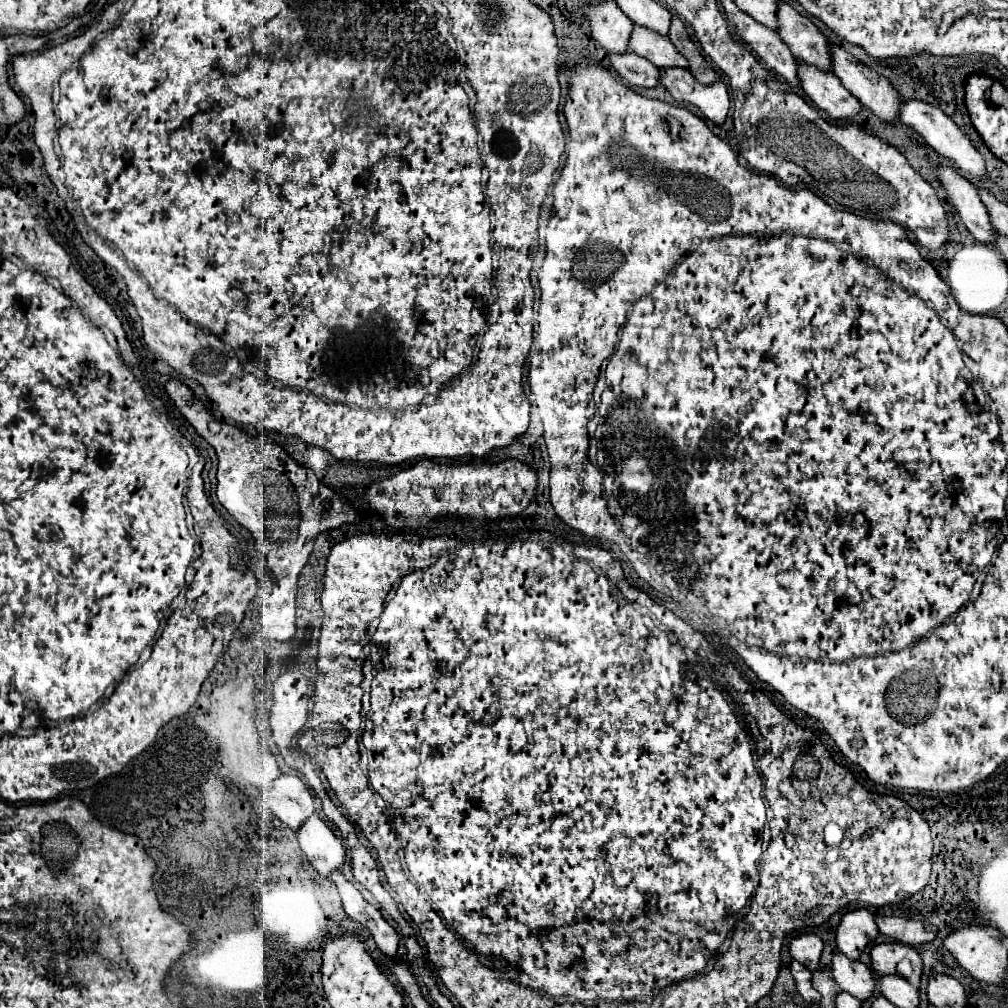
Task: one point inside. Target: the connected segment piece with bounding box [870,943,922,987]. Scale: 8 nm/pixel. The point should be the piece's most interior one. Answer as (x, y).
(884, 956)

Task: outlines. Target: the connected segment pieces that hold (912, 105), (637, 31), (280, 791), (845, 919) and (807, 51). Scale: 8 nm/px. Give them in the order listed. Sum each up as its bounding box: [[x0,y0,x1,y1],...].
[[898,99,984,179],[628,25,688,69],[268,775,316,831],[836,909,878,959],[778,1,832,71]]

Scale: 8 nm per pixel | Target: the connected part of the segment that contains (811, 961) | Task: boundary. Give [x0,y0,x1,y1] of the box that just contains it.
[790,933,822,971]

